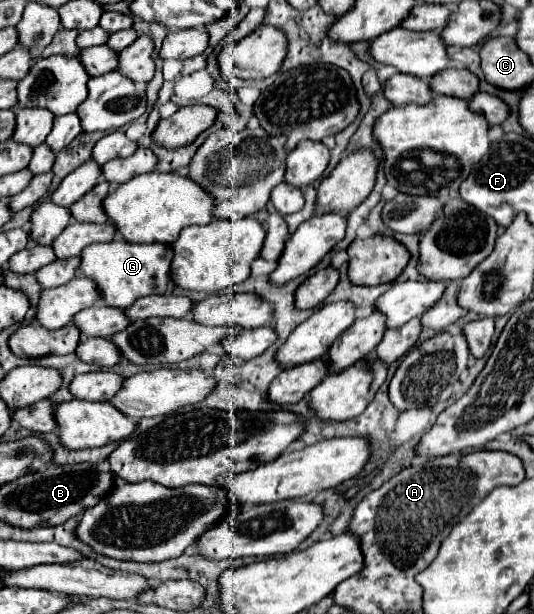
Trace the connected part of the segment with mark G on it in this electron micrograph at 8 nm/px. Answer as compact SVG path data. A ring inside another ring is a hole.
M115 239L111 243L95 243L81 253L81 273L99 285L101 297L107 305L117 309L129 309L137 299L147 295L165 295L175 289L171 279L173 247L163 243L127 243Z

